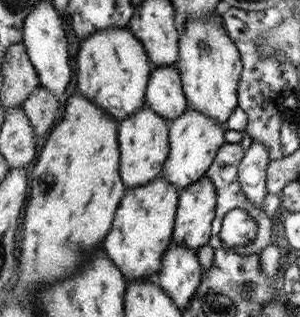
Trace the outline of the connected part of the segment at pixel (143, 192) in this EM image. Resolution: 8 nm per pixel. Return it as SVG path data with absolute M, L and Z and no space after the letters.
M160 176L149 184L129 188L124 193L112 229L101 247L130 282L148 280L163 268L162 259L175 231L179 201L180 190Z

